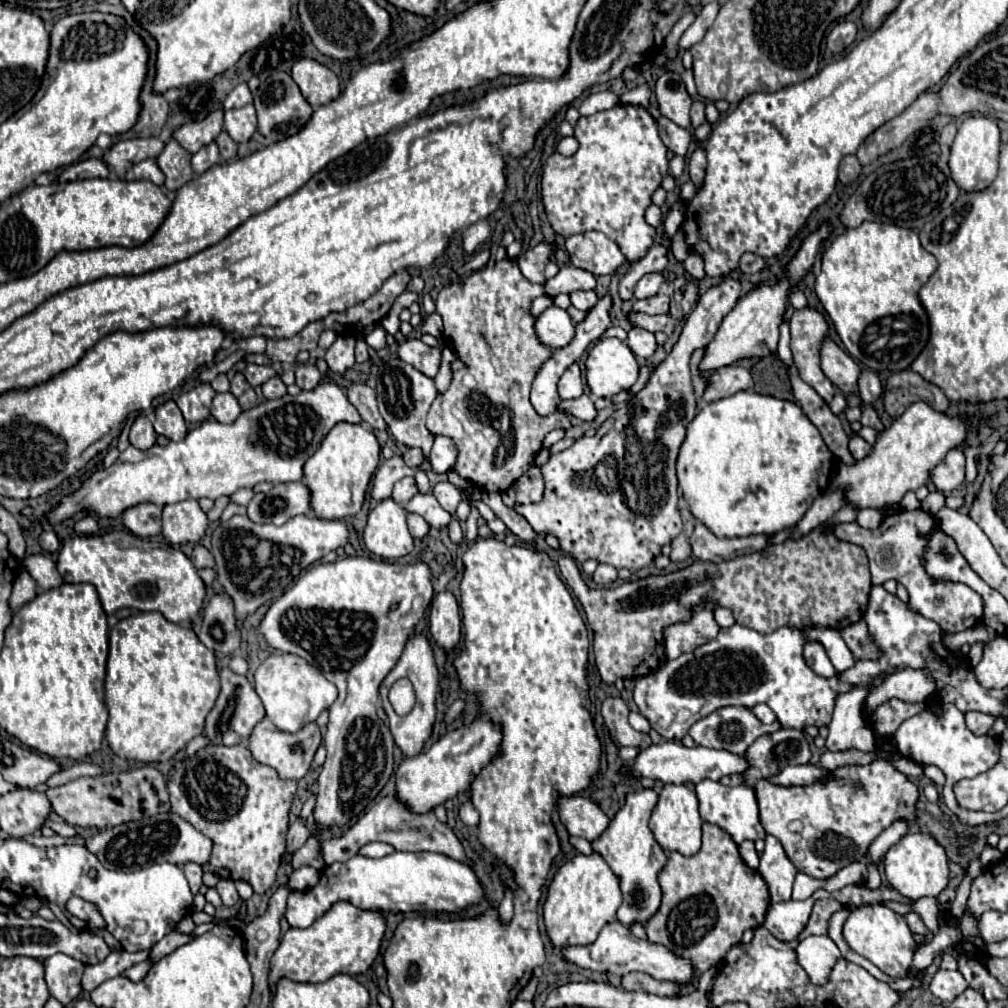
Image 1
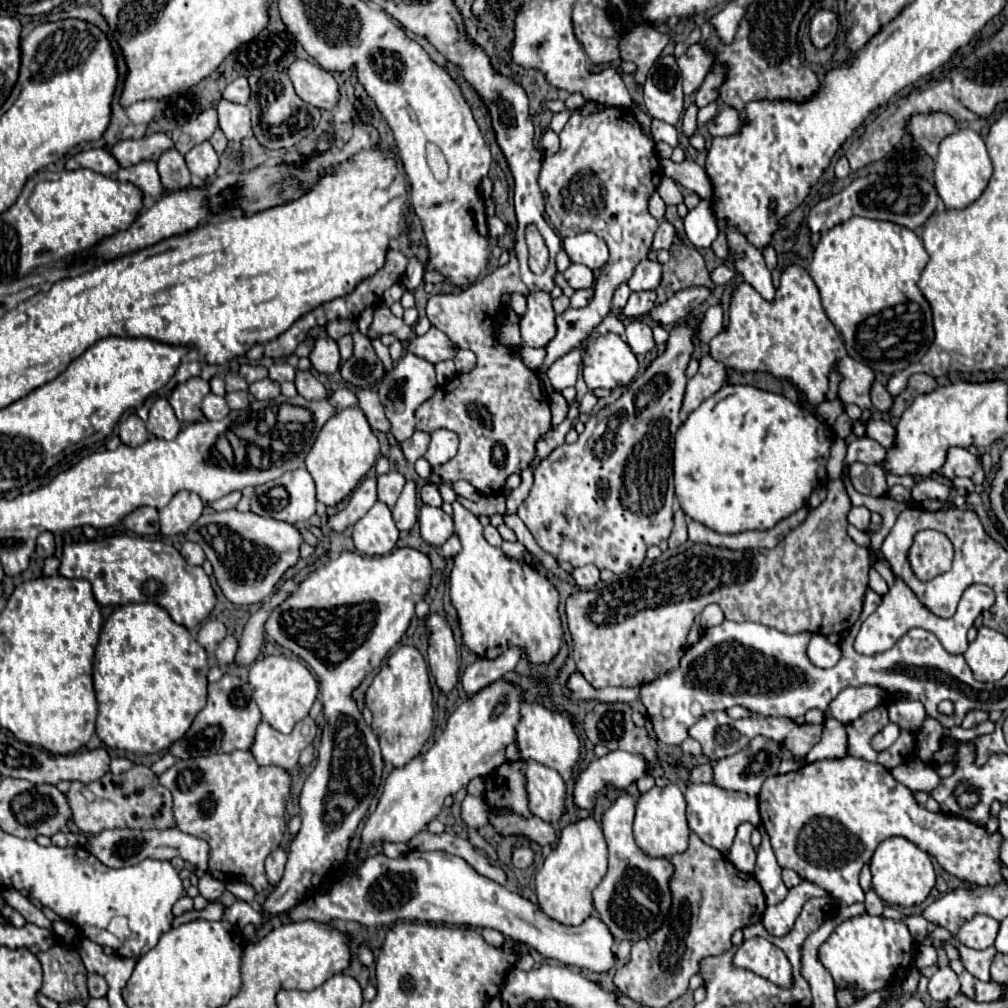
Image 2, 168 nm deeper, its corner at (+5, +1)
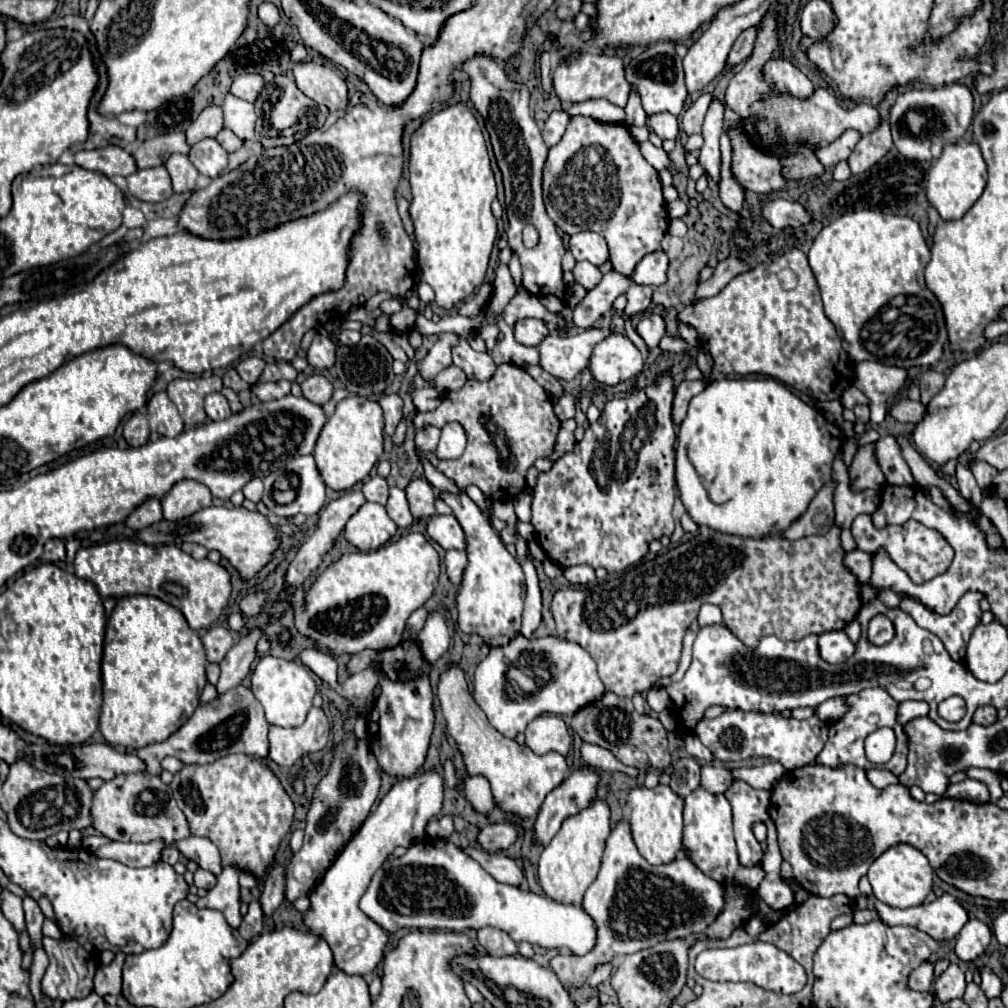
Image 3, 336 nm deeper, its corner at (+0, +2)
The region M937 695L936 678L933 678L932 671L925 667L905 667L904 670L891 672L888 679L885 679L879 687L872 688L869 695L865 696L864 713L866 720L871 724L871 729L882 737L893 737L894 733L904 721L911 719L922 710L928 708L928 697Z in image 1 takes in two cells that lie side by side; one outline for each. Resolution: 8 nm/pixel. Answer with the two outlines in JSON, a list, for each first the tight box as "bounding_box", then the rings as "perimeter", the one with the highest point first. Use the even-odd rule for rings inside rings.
[{"bounding_box":[864,667,937,713],"perimeter":[[[905,667],[891,672],[879,687],[872,688],[865,696],[864,713],[869,713],[889,699],[898,698],[907,703],[928,702],[928,697],[937,695],[936,678],[925,667]]]},{"bounding_box":[866,698,928,737],"perimeter":[[[893,698],[866,713],[866,720],[871,724],[874,732],[879,733],[882,737],[893,737],[904,721],[920,714],[928,706],[926,702],[907,703]]]}]

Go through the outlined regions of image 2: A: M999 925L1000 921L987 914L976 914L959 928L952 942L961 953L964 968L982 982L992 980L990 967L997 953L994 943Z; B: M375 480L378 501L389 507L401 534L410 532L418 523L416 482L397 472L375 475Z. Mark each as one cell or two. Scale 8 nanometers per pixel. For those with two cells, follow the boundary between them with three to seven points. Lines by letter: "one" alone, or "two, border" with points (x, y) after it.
A: two, border (954, 938), (962, 945), (974, 949), (982, 949), (991, 944), (993, 945)
B: two, border (406, 479), (396, 498), (396, 502), (389, 508)

